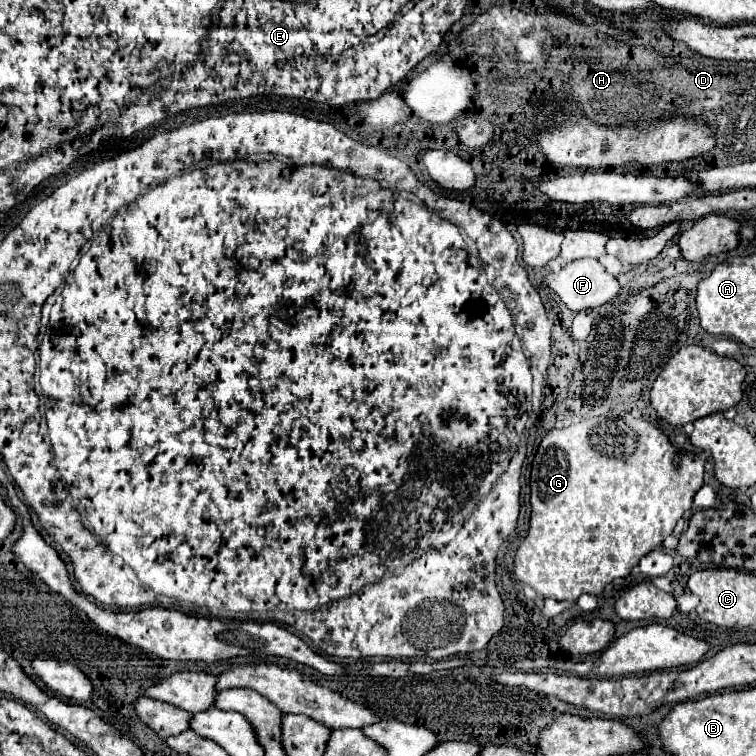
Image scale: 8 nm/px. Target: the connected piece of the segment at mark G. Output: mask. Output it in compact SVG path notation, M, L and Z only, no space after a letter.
M602 413L590 419L584 419L572 427L564 429L552 429L538 445L538 451L532 461L532 473L530 473L530 505L532 505L532 517L530 517L530 529L526 539L520 543L514 555L514 575L518 581L530 585L540 597L554 597L558 601L576 603L582 593L600 595L608 583L612 583L616 577L626 577L634 565L638 565L640 557L650 553L650 549L656 549L662 545L664 537L672 533L678 519L692 507L694 493L704 485L704 461L698 455L692 453L678 453L674 445L668 441L668 437L648 423L642 417L636 417L632 413Z

